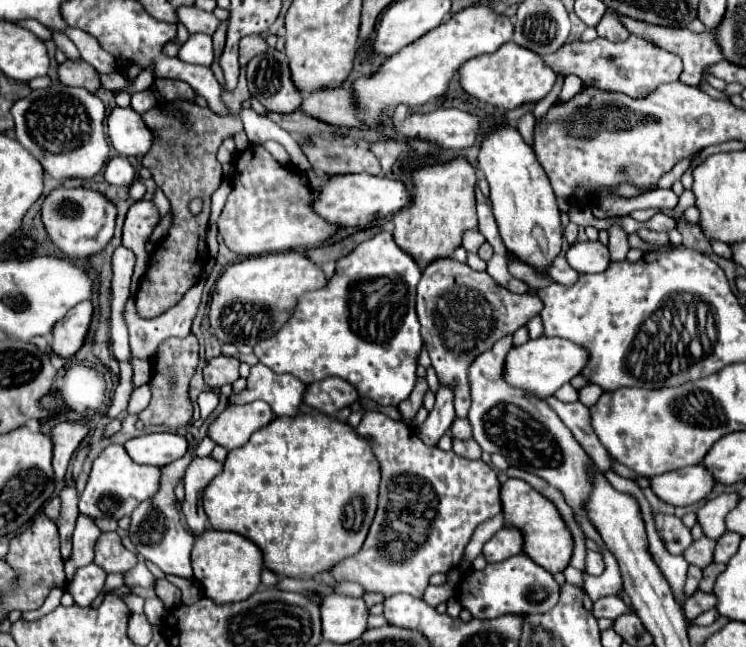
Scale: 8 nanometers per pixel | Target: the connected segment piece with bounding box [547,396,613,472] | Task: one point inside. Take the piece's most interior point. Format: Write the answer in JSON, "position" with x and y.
{"position":[576,416]}

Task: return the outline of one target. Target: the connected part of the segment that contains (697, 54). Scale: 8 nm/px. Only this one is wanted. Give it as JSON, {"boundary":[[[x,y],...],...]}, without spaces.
{"boundary":[[[619,16],[621,18],[621,24],[629,30],[629,34],[633,36],[639,36],[639,38],[645,38],[647,42],[653,42],[655,46],[663,48],[663,50],[669,50],[673,54],[677,54],[683,62],[683,74],[681,74],[681,82],[689,84],[689,86],[695,86],[701,82],[703,78],[703,72],[705,68],[709,68],[711,64],[715,62],[721,62],[723,54],[721,54],[721,48],[715,44],[713,36],[709,32],[703,32],[703,34],[695,34],[687,28],[667,28],[667,26],[653,26],[653,24],[645,24],[645,22],[637,22],[629,16]]]}

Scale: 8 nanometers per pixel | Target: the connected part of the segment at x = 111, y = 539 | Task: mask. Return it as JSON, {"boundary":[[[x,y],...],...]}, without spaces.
{"boundary":[[[103,532],[95,546],[95,564],[107,574],[127,572],[137,564],[137,558],[123,548],[117,532]]]}

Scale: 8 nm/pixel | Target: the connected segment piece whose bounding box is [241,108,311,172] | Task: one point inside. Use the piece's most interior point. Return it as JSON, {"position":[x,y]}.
{"position":[259,130]}

